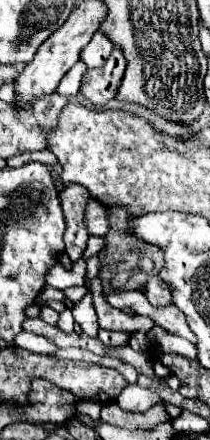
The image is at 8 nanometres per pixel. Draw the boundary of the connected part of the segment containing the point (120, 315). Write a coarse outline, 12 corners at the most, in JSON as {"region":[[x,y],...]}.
{"region":[[99,276],[89,282],[99,326],[121,332],[149,332],[155,322],[127,316],[103,296]]}

